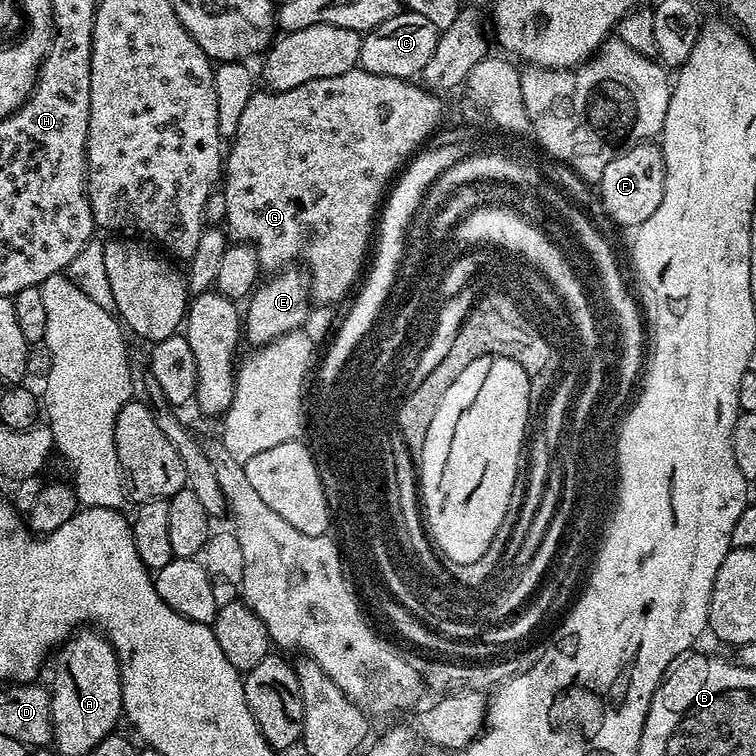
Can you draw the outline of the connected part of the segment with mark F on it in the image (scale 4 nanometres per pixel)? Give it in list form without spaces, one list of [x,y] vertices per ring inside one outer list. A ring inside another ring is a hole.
[[[636,142],[623,150],[617,151],[612,157],[612,161],[602,170],[602,178],[598,181],[600,188],[600,200],[604,203],[604,208],[608,211],[608,216],[616,224],[621,224],[624,228],[635,230],[640,227],[654,210],[662,202],[664,193],[664,149],[656,142]]]

